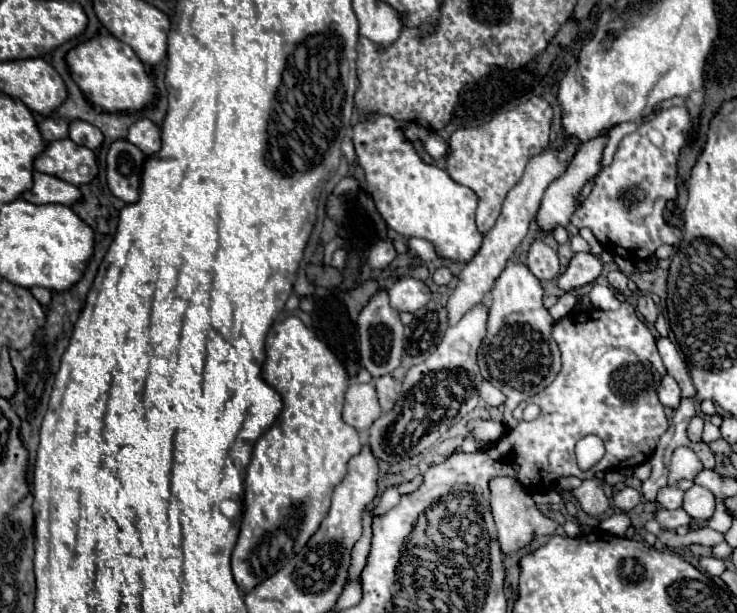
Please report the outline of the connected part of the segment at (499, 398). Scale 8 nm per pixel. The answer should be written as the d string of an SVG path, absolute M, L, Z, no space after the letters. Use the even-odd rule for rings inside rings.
M488 381L482 383L480 395L482 395L482 399L484 399L488 405L496 405L496 407L504 405L504 393L500 393L500 389L496 389L496 387L494 387L492 383L488 383Z

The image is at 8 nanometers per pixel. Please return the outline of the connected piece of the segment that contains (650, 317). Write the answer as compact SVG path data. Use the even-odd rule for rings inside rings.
M642 295L640 299L638 299L638 311L642 313L642 317L646 319L646 321L650 321L650 323L654 323L656 321L656 305L654 305L654 301L652 301L652 297L650 295Z

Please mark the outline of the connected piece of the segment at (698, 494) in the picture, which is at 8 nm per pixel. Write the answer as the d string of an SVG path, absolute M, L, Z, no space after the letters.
M692 485L686 493L684 493L684 511L698 519L698 521L706 521L712 517L716 509L716 497L712 491L708 491L706 487L700 485Z

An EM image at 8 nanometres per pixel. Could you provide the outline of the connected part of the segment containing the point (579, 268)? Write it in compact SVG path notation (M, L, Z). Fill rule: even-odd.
M576 253L566 271L558 277L558 287L562 291L572 291L586 283L592 283L602 273L602 263L592 253Z

